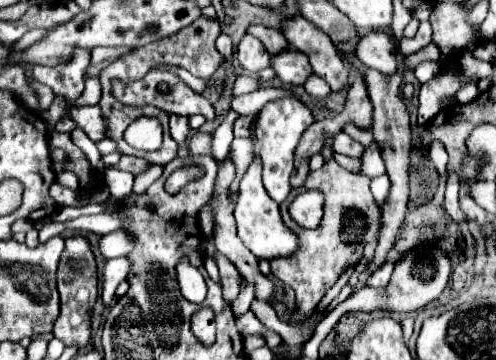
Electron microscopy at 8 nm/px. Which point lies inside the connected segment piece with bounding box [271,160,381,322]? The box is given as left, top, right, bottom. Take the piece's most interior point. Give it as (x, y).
(322, 257)

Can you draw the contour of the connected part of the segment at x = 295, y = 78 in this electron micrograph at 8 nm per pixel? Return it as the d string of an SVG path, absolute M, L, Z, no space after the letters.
M285 50L271 60L271 66L277 72L277 78L287 86L303 86L307 78L313 74L313 68L307 56L299 50Z

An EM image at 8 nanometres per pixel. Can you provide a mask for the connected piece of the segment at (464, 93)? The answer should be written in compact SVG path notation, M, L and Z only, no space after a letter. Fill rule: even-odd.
M463 84L459 94L455 94L455 100L459 104L469 104L477 94L479 94L479 86L477 84Z

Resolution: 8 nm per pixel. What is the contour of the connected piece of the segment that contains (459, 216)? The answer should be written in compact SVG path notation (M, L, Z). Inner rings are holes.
M449 174L447 176L447 190L445 190L445 210L447 214L457 222L467 222L467 216L465 212L461 210L459 206L459 180L455 174Z

